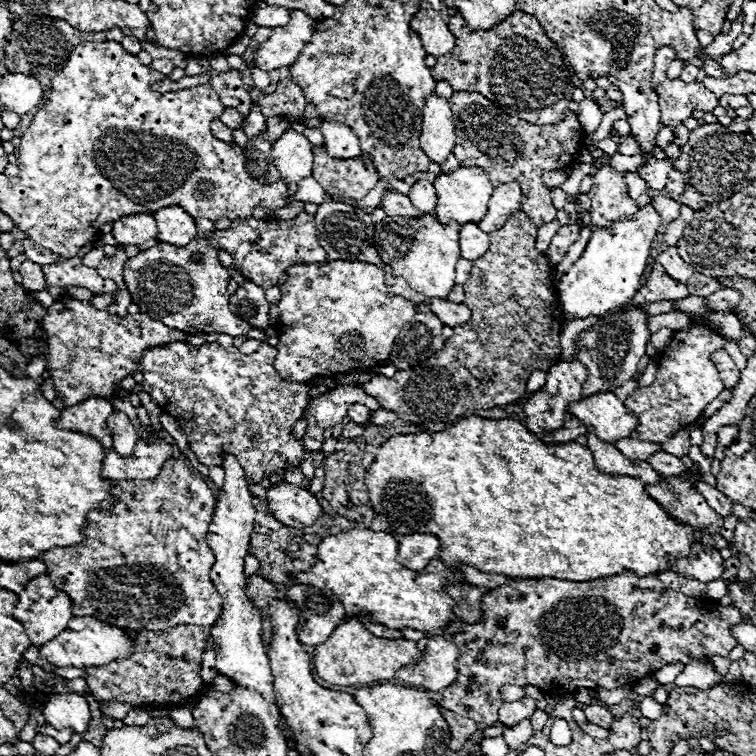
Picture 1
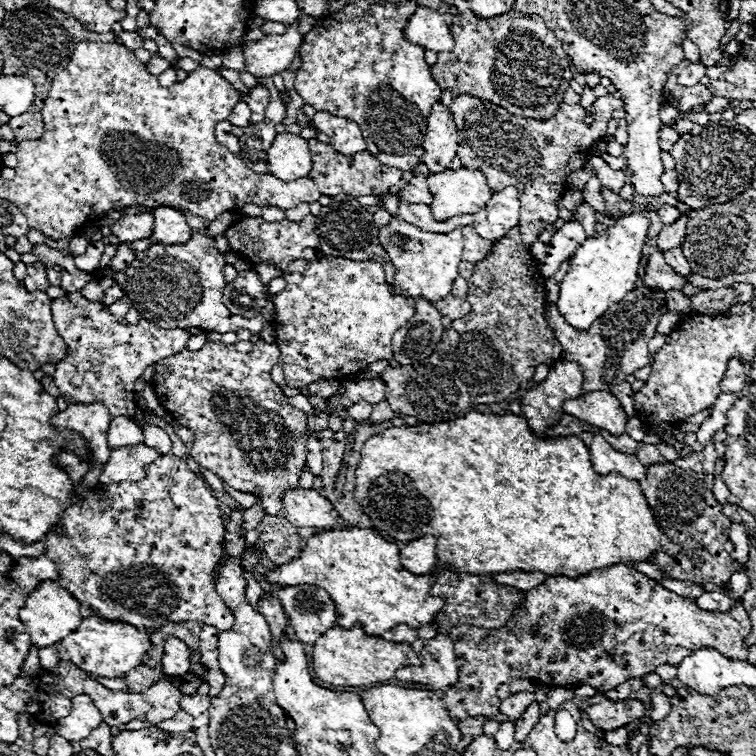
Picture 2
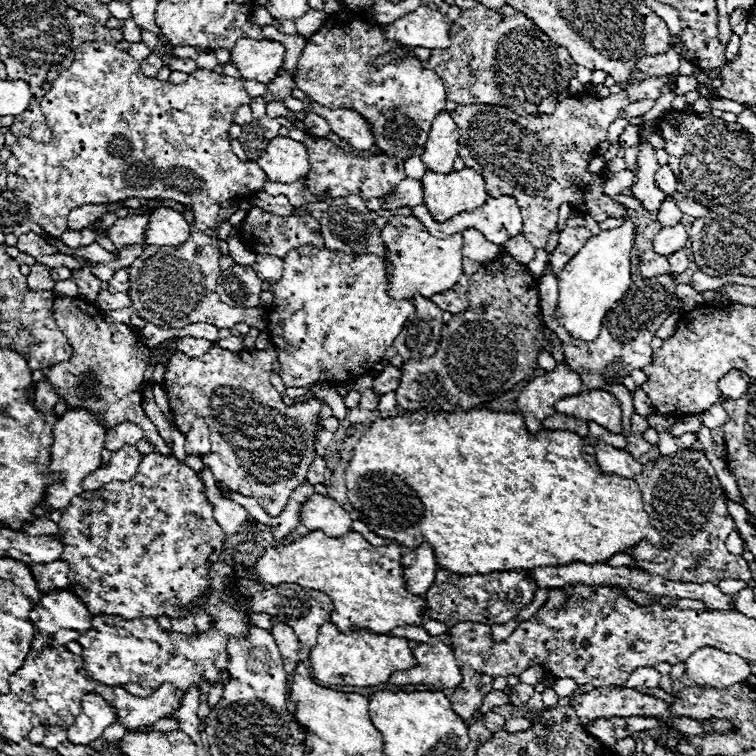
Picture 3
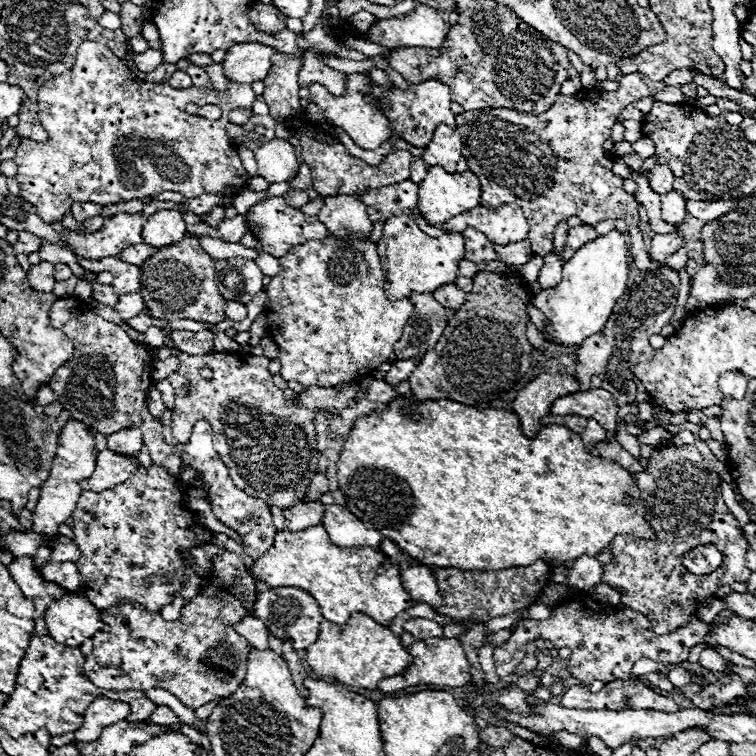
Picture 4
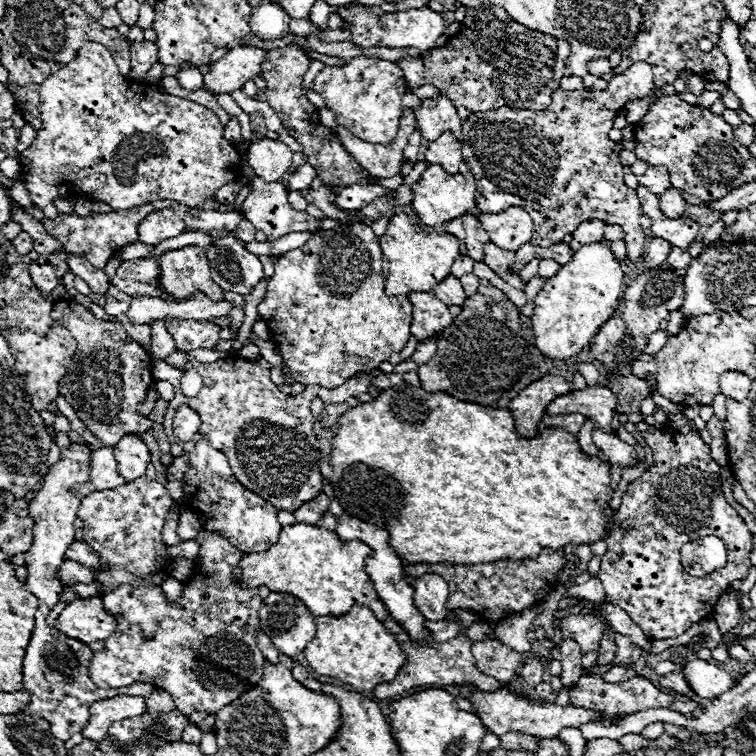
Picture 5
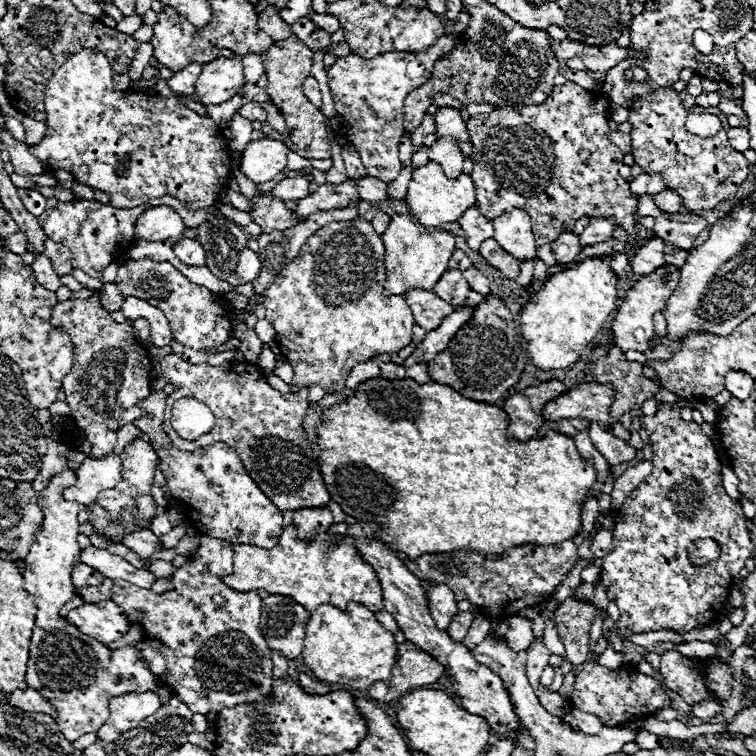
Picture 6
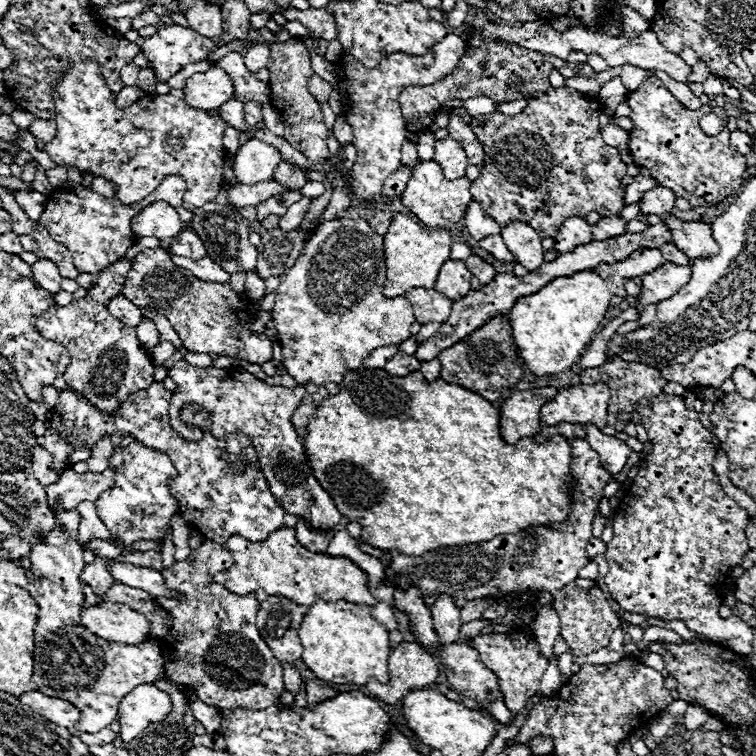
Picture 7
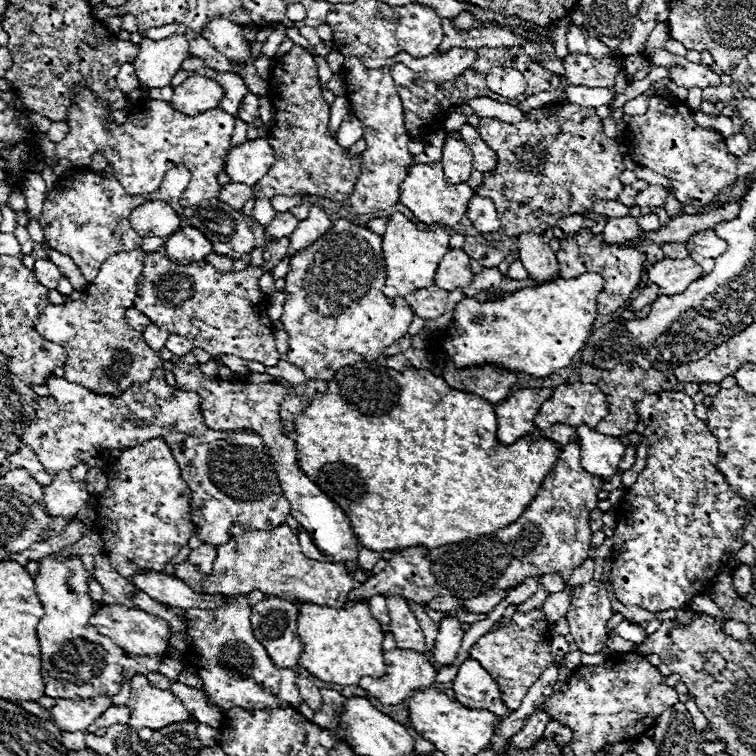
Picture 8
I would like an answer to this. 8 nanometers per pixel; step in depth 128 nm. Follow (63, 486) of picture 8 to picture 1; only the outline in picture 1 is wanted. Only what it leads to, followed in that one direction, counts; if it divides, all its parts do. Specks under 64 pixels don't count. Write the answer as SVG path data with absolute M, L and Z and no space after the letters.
M160 438L156 444L138 440L132 456L122 457L110 451L102 462L102 476L108 480L148 480L154 478L162 464L172 456L172 444Z

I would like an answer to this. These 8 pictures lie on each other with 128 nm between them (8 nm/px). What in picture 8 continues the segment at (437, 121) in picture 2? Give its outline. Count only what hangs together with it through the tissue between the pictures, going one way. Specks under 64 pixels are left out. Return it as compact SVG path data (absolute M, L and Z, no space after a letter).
M446 138L444 150L442 150L442 160L440 162L444 166L446 182L460 184L460 182L466 182L470 178L474 156L472 156L470 148L462 140Z

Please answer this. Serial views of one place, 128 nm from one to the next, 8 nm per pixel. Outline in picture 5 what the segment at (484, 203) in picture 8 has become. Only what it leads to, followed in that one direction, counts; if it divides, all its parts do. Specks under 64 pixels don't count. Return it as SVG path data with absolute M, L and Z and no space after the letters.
M470 212L462 216L462 222L464 222L464 230L466 230L466 248L468 248L468 256L470 256L472 260L482 260L482 258L484 258L482 246L484 246L486 242L490 242L488 232L480 226L478 218L472 216Z

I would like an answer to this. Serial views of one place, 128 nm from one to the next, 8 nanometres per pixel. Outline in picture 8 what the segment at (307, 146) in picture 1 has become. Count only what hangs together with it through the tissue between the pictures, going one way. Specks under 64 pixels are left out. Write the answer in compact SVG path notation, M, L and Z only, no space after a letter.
M262 138L232 146L226 154L224 172L232 182L254 186L274 164L274 152Z

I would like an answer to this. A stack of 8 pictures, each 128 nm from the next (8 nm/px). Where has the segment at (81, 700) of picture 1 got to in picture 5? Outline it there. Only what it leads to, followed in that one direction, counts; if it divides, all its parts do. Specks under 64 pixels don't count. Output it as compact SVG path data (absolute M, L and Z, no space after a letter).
M120 694L116 698L100 700L92 706L90 722L82 730L82 736L88 740L102 742L108 736L108 728L112 726L112 722L118 722L124 718L134 718L144 712L146 712L146 698Z

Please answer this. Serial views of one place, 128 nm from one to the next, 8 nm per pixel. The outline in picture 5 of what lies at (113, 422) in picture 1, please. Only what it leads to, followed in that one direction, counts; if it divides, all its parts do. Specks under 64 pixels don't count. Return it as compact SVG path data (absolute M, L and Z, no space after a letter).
M136 434L122 436L120 442L114 446L114 456L118 460L118 470L126 478L126 482L144 476L150 462L150 450Z

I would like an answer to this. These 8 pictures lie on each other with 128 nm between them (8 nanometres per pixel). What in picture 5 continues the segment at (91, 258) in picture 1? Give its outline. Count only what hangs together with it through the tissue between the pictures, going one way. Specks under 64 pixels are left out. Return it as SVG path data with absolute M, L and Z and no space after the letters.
M20 232L20 234L12 240L12 244L14 244L14 248L16 248L18 254L28 254L28 252L32 250L32 242L30 242L30 238L28 238L24 232Z

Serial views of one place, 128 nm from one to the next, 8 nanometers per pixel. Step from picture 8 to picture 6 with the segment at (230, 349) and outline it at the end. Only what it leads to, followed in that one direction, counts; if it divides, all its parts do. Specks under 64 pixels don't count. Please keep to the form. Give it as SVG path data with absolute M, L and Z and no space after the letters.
M150 258L128 260L120 266L114 284L118 286L118 290L124 296L134 296L134 298L146 300L152 306L160 308L170 322L174 338L180 344L184 344L196 352L206 352L208 348L218 348L220 344L224 344L228 340L228 336L234 328L230 306L226 302L222 302L216 294L212 294L208 288L190 282L184 274L180 274L168 262L154 262Z

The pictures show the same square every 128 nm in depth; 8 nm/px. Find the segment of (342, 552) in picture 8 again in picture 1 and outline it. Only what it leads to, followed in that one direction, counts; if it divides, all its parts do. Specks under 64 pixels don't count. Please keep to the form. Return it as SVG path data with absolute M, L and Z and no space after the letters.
M174 342L164 348L152 348L144 354L140 372L144 374L142 388L148 392L162 412L176 418L182 432L188 438L190 450L206 466L222 466L222 452L234 454L244 468L248 482L262 482L268 478L274 482L286 482L284 470L294 470L304 460L306 452L302 440L292 436L292 426L302 418L308 406L308 386L298 382L286 382L274 368L278 350L266 342L252 354L240 354L236 348L222 348L218 342L206 342L202 346L188 346L188 342Z

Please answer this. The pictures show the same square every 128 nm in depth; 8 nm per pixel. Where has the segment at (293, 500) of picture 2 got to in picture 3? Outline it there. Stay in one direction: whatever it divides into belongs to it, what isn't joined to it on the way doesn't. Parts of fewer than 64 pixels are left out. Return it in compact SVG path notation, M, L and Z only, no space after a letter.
M314 494L302 506L300 520L308 530L322 530L330 538L340 538L352 532L350 514L336 500L320 494Z

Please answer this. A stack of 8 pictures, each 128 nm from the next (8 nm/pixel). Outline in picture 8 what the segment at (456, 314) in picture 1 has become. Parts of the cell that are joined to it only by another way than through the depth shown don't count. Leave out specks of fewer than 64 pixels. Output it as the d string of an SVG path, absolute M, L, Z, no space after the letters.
M452 248L448 254L444 254L440 266L436 268L436 286L448 292L454 288L466 288L472 282L468 260L470 258L462 248Z

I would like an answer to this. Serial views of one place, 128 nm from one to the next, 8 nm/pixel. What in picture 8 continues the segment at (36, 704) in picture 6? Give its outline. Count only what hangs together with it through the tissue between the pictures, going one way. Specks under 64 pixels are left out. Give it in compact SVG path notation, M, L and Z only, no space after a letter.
M44 696L38 700L42 706L52 710L54 722L68 732L86 732L88 726L106 712L106 708L114 706L110 696L96 696L88 700L64 700L64 698L50 698Z

